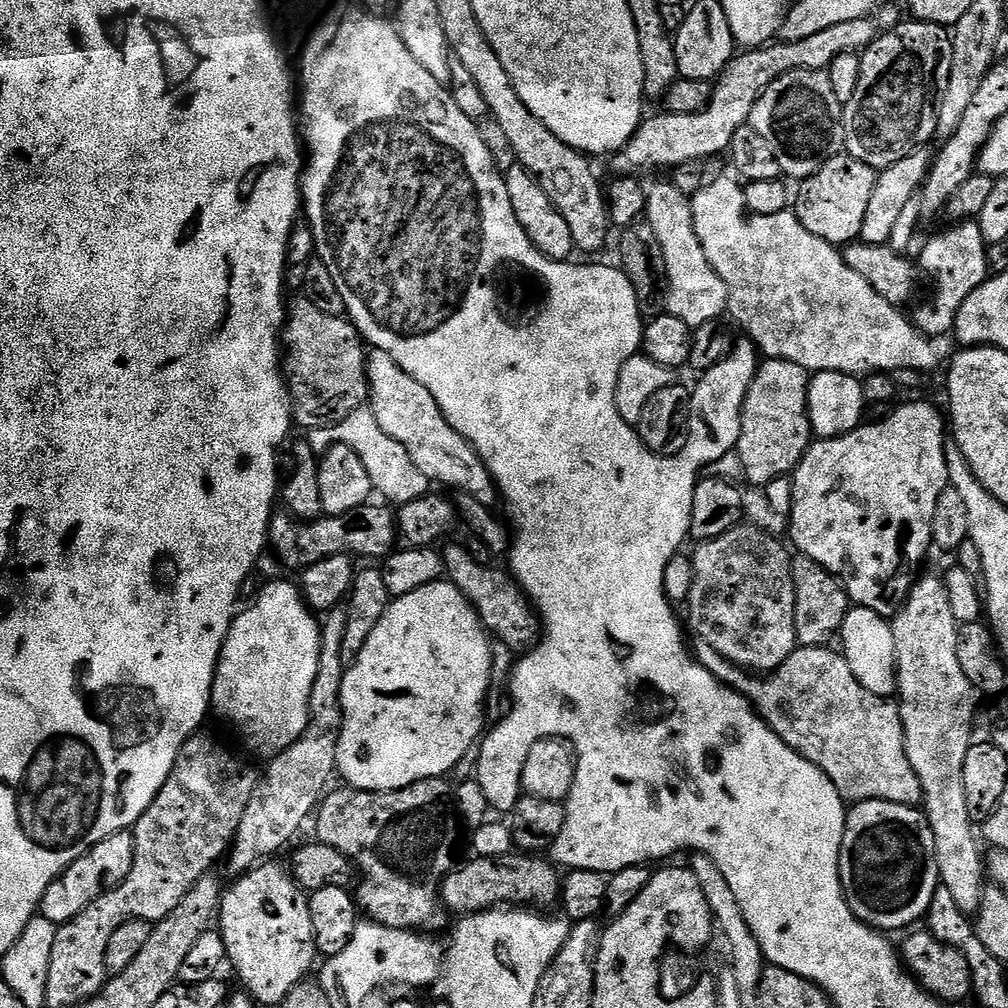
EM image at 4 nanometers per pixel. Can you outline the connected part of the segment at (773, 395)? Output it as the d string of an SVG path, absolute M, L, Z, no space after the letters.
M771 358L751 373L740 415L740 437L734 449L742 462L743 479L768 484L779 476L787 477L799 466L814 439L814 420L808 417L808 379L808 369Z

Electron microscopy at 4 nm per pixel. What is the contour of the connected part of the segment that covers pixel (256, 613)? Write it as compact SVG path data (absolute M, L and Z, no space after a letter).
M276 580L273 584L268 584L265 588L261 587L257 591L252 604L248 609L241 611L239 615L233 619L228 637L224 640L224 649L220 651L220 660L216 664L216 677L212 683L212 708L224 720L236 724L236 728L240 731L240 736L244 739L244 744L256 756L264 756L263 758L271 758L282 754L282 750L286 750L294 742L298 742L298 738L302 734L302 730L306 730L308 725L308 711L310 710L310 696L314 690L314 680L318 678L318 656L320 654L320 630L321 621L317 619L308 603L300 594L300 589L295 583L287 584L284 580Z

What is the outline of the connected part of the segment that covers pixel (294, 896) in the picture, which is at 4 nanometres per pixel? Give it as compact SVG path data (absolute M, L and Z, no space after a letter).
M264 862L233 879L223 893L218 913L218 931L226 946L227 963L232 964L236 976L241 980L257 1005L272 1004L278 1006L294 990L299 980L305 979L312 968L312 959L317 959L316 939L310 922L309 893L305 892L295 880L291 871L276 862Z

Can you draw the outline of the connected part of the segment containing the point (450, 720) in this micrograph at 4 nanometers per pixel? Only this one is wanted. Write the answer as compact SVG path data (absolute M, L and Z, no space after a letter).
M441 578L430 586L422 586L422 590L414 590L414 594L395 597L389 603L387 614L380 619L378 626L374 626L370 638L366 638L366 646L362 646L362 654L358 654L356 663L351 665L344 674L340 691L340 697L344 700L344 724L340 728L340 741L336 755L339 775L344 775L343 783L367 792L389 792L405 788L419 780L447 777L455 769L459 760L478 744L485 731L484 703L488 700L488 691L492 688L492 676L494 676L492 646L493 641L480 620L479 614L470 601L447 579Z

